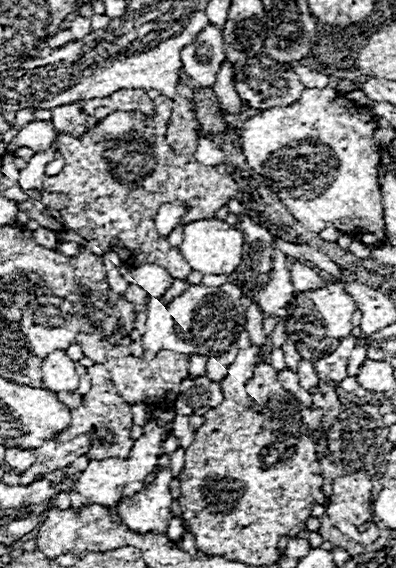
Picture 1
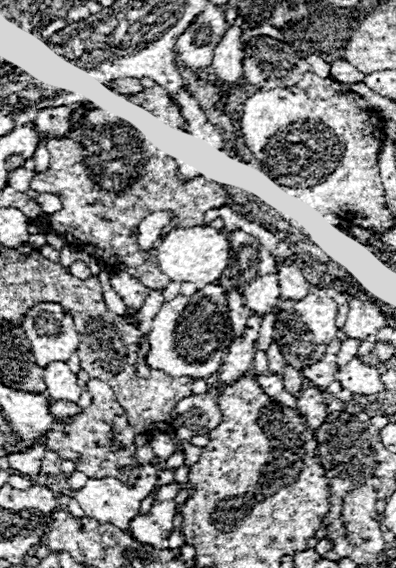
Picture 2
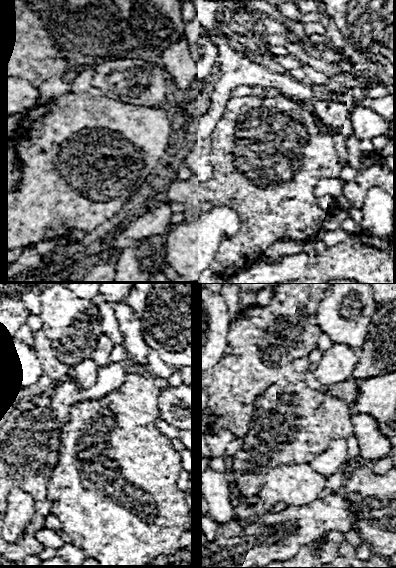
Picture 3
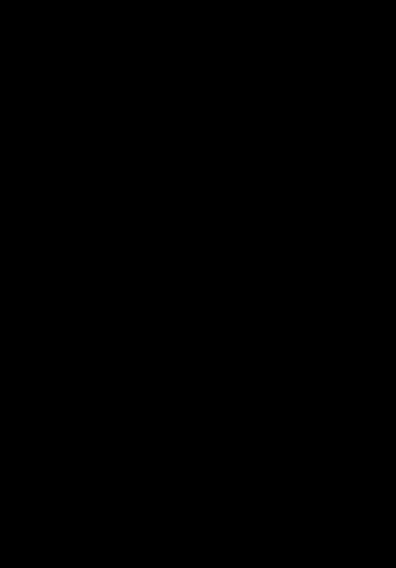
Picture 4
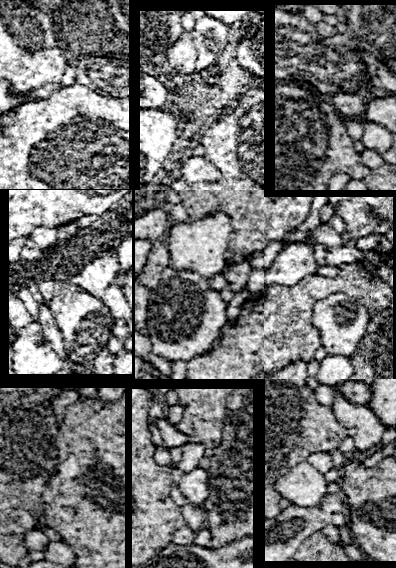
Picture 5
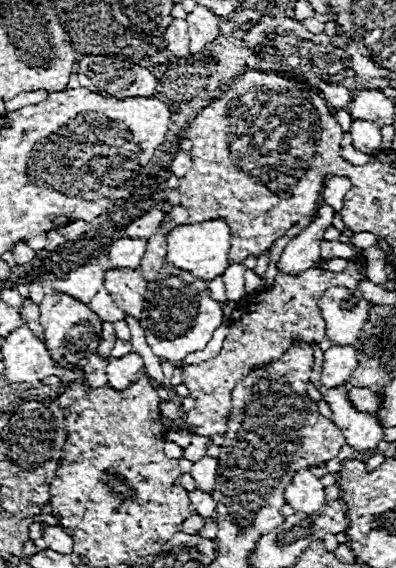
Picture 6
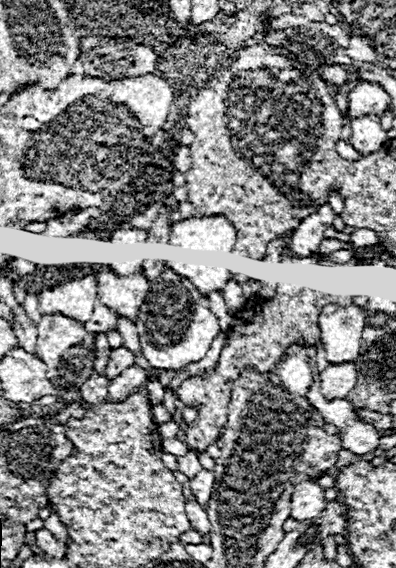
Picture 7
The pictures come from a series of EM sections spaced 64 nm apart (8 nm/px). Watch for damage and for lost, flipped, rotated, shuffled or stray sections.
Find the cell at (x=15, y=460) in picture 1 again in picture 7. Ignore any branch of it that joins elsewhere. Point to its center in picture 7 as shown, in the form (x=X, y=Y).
(x=360, y=438)

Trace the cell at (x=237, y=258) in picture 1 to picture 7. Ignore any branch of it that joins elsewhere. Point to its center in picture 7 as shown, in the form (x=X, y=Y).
(x=207, y=244)

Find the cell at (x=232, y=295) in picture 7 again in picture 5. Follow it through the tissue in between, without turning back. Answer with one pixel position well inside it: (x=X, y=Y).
(x=237, y=274)

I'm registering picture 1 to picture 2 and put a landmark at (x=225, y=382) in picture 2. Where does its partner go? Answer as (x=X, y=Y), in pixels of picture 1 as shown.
(x=242, y=375)

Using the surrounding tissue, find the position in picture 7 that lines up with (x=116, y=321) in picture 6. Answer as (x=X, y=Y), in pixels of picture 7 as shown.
(x=114, y=336)

